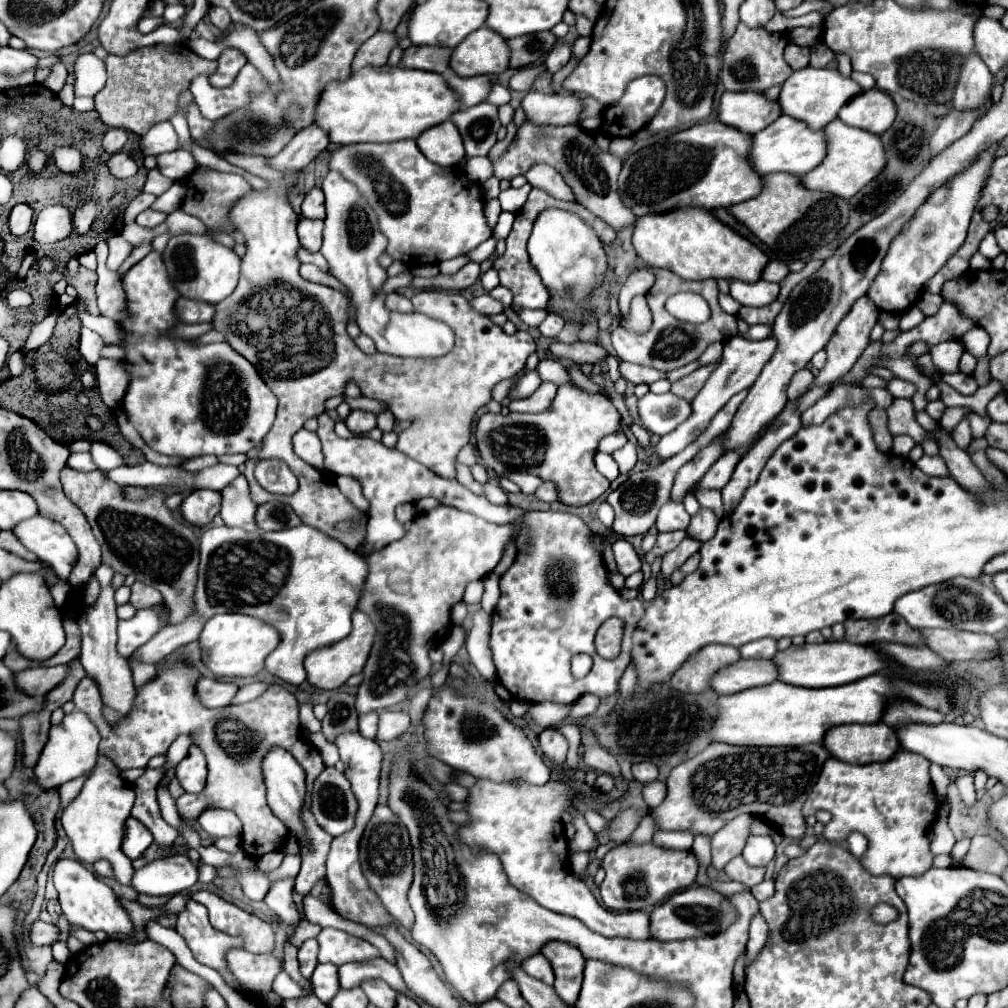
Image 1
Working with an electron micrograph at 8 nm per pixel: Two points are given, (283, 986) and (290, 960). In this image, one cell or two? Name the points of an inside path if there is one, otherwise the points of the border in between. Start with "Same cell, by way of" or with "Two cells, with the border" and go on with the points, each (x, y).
Two cells, with the border (283, 969), (289, 974), (289, 977), (293, 978), (293, 981), (296, 981), (299, 985), (301, 985), (301, 987), (308, 994)

